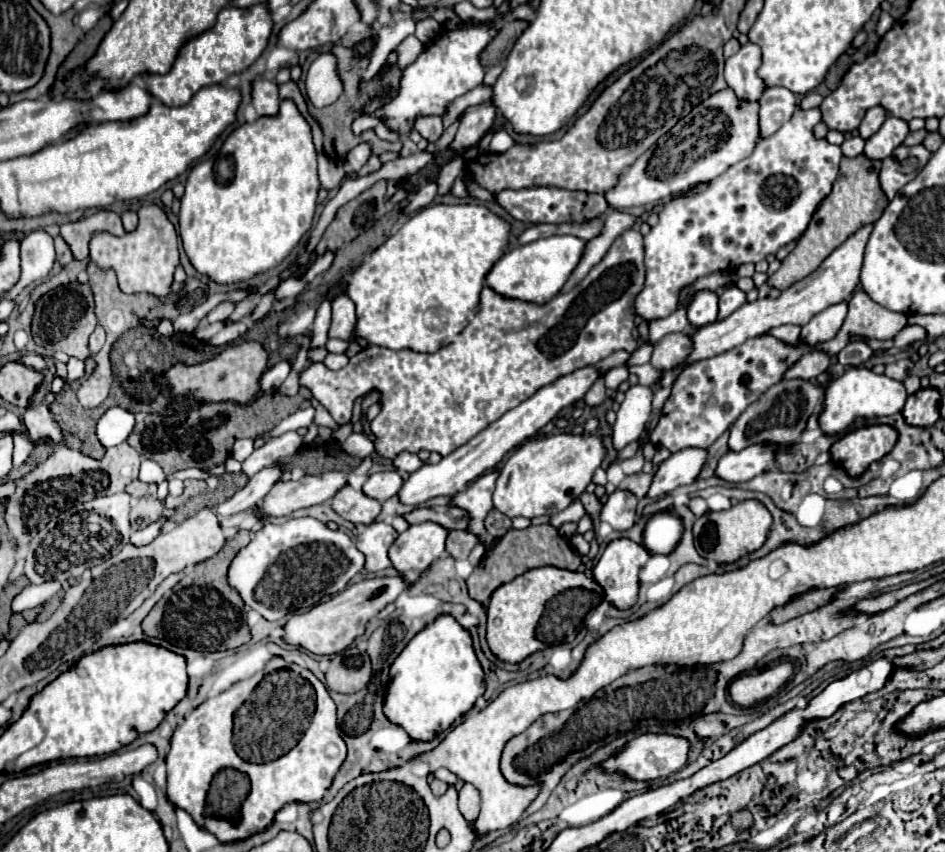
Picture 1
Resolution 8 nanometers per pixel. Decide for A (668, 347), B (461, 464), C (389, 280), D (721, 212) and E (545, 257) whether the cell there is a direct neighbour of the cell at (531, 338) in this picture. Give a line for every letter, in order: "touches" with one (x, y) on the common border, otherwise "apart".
A: apart
B: touches (518, 404)
C: touches (441, 346)
D: touches (644, 281)
E: touches (519, 298)

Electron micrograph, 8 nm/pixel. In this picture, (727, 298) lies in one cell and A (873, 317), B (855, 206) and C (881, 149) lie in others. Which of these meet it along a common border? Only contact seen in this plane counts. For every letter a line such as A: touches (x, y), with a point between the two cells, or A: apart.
A: apart
B: apart
C: apart

